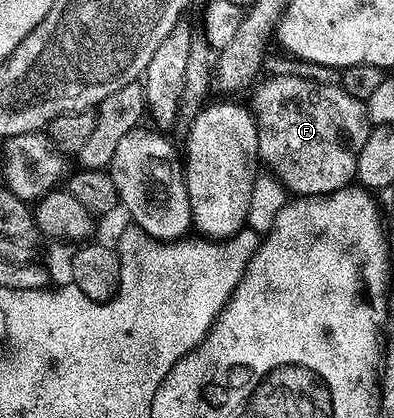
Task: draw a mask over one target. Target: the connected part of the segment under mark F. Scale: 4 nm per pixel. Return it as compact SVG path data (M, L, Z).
M272 75L263 79L255 84L256 92L250 102L252 118L256 121L254 151L259 162L261 159L268 166L265 168L276 176L285 192L296 197L329 195L349 186L356 176L359 150L370 132L365 104L350 97L339 85L315 83L300 75Z

